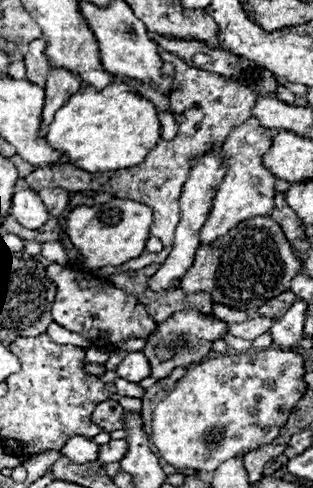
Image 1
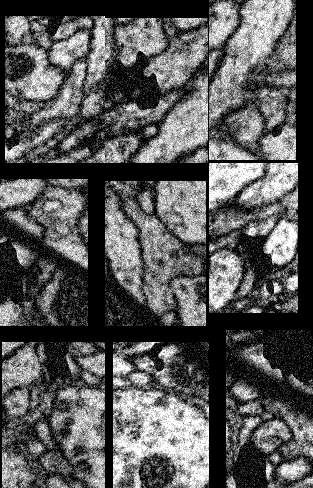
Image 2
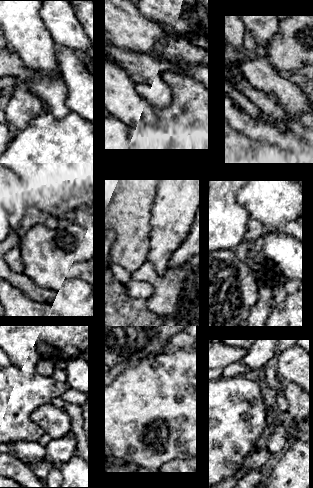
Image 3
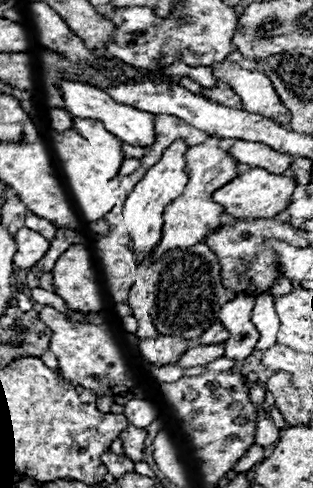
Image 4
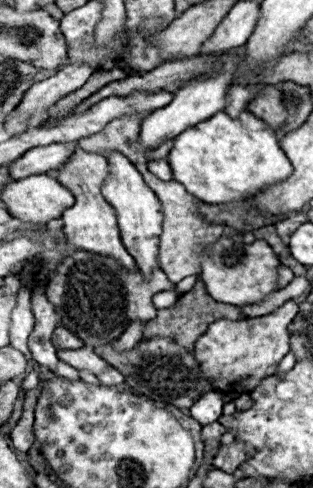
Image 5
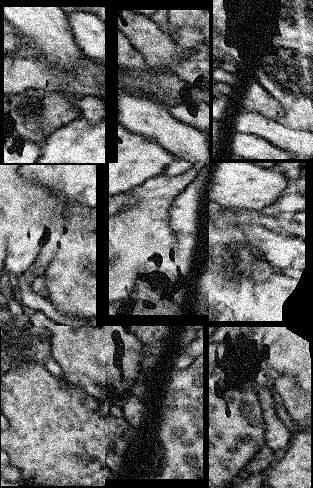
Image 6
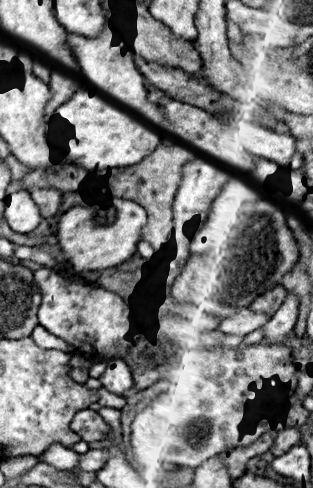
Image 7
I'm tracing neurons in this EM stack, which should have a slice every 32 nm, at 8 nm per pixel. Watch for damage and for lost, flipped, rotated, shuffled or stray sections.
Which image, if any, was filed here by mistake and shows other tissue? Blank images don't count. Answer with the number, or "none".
none

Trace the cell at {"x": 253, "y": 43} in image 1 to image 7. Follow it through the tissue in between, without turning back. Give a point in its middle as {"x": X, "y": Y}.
{"x": 282, "y": 81}

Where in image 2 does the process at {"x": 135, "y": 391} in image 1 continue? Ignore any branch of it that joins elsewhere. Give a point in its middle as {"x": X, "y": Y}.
{"x": 245, "y": 409}

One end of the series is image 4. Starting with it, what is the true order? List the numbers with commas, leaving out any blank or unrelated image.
4, 6, 5, 3, 2, 7, 1

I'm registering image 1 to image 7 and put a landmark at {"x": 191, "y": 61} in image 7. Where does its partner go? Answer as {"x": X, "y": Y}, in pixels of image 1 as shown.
{"x": 206, "y": 27}

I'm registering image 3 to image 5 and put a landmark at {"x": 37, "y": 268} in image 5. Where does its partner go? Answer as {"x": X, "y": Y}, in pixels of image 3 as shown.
{"x": 268, "y": 270}

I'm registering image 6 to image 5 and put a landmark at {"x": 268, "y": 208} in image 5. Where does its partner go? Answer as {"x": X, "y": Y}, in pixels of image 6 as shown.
{"x": 41, "y": 214}

